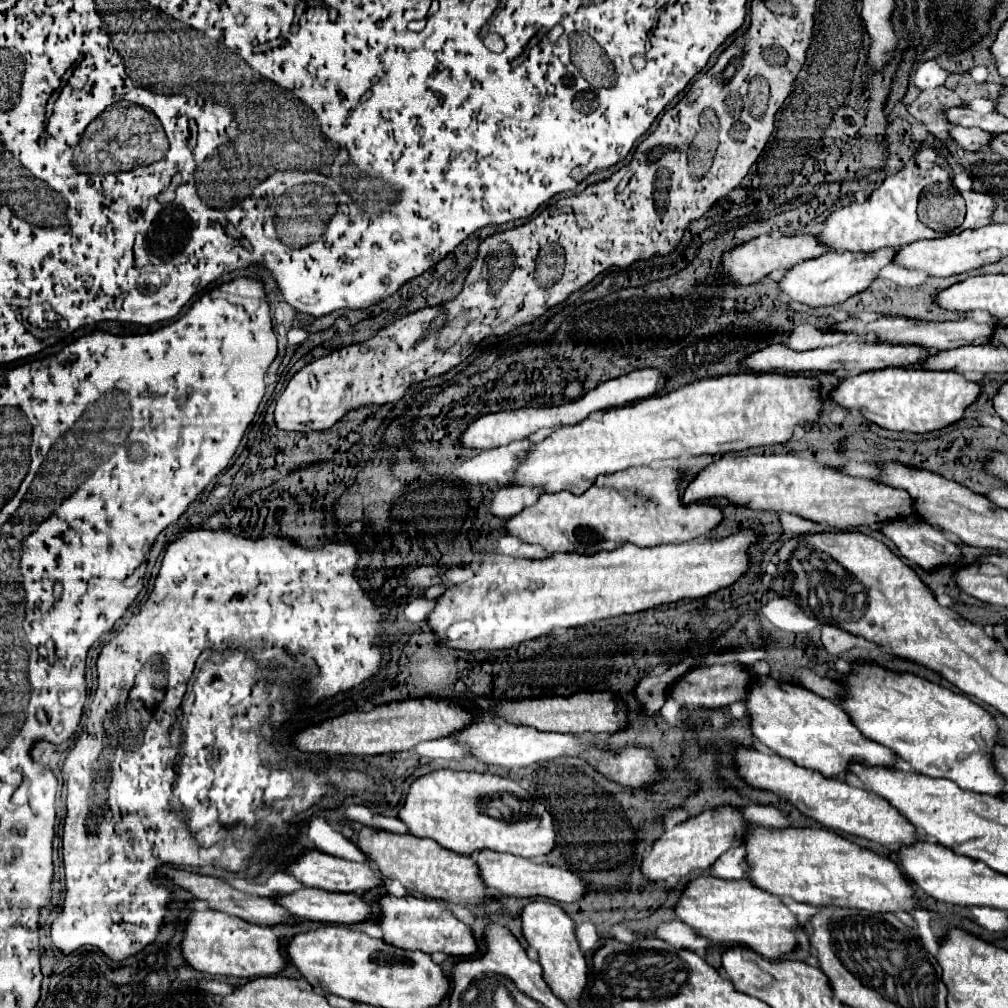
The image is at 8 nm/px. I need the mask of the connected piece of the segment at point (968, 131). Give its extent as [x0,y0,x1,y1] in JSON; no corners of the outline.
[951,126,991,150]

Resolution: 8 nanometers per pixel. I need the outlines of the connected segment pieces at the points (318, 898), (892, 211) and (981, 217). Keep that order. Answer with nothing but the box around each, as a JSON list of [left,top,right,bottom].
[[275,888,375,924],[819,162,951,252],[955,192,995,232]]

